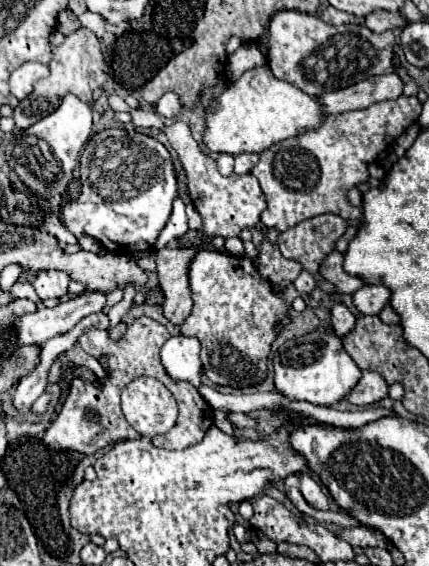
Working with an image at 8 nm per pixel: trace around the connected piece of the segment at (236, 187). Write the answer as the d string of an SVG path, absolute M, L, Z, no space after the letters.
M176 120L170 126L170 142L172 142L172 148L178 152L178 158L188 176L188 194L204 220L204 232L208 236L232 238L232 236L238 236L246 226L254 228L256 222L260 220L260 214L266 208L266 198L256 176L254 174L222 176L216 170L216 160L200 152L200 146L192 138L188 124L182 120Z

